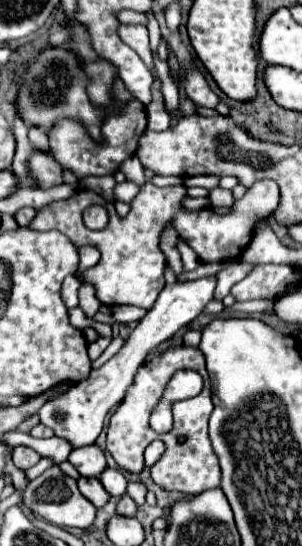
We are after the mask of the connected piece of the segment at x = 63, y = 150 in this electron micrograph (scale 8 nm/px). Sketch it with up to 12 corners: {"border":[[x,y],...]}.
{"border":[[146,109],[106,117],[102,141],[78,121],[50,131],[60,165],[80,179],[112,175],[146,131]]}

